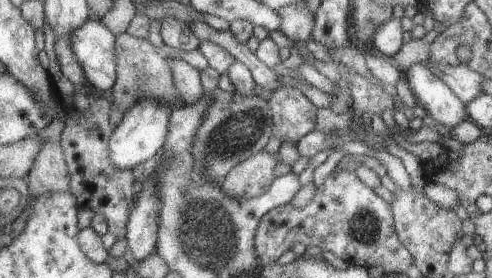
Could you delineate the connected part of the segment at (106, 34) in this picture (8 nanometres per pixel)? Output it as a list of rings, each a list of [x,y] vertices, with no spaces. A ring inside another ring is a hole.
[[[87,20],[83,26],[75,28],[75,32],[71,32],[71,46],[73,46],[73,52],[75,52],[75,58],[83,66],[85,74],[87,74],[87,80],[90,85],[93,85],[101,92],[95,90],[97,96],[103,96],[104,98],[113,97],[112,89],[118,81],[118,54],[116,51],[116,41],[118,37],[111,30],[109,26],[105,26],[105,23],[101,20]]]

